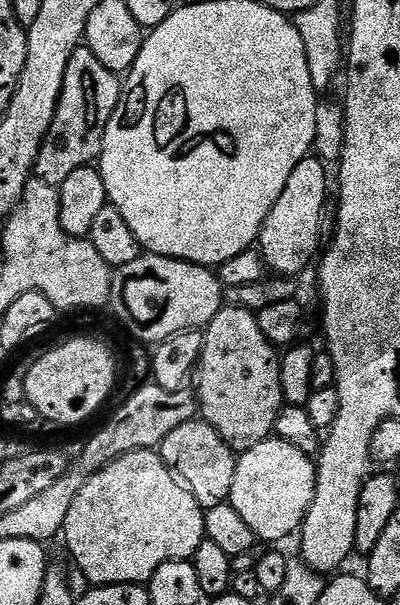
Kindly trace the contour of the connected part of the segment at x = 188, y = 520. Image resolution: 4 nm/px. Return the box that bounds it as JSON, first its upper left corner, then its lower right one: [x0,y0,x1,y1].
[63,449,205,586]

